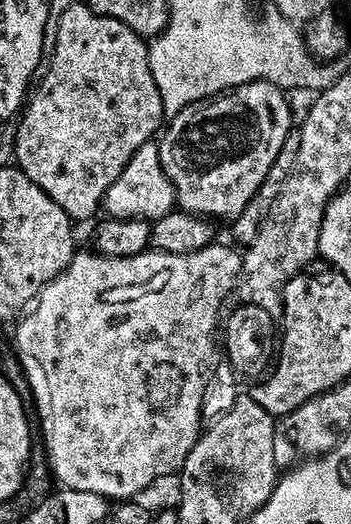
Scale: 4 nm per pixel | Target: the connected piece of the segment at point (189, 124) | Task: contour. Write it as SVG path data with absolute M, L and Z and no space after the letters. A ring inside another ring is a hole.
M254 80L219 95L194 101L171 117L163 129L164 137L158 140L158 147L162 170L176 192L176 204L193 216L225 216L228 222L242 214L246 202L254 198L258 186L262 186L266 174L270 174L270 166L274 166L278 150L282 150L282 142L286 142L286 134L294 127L293 109L284 112L284 105L289 102L289 97L275 85Z

